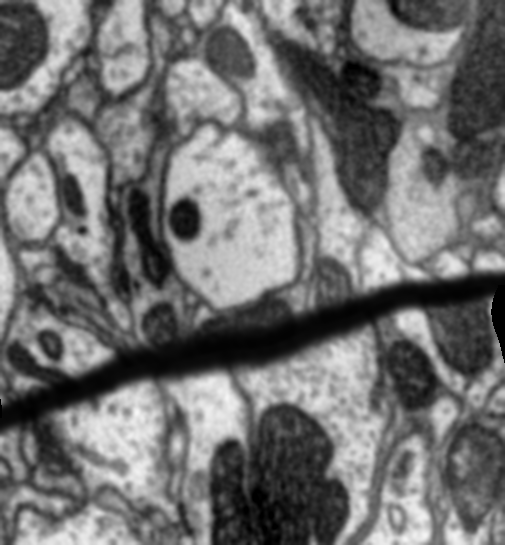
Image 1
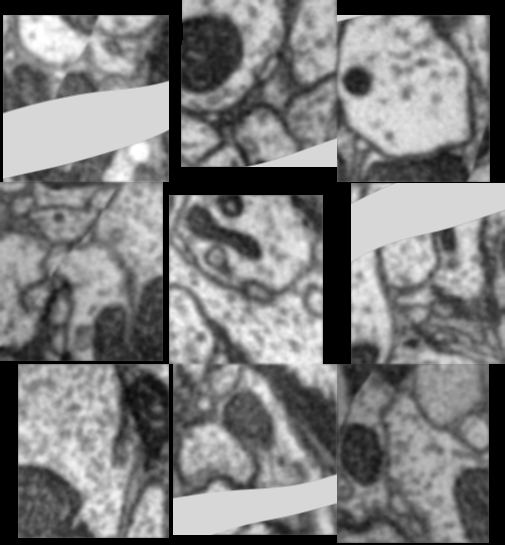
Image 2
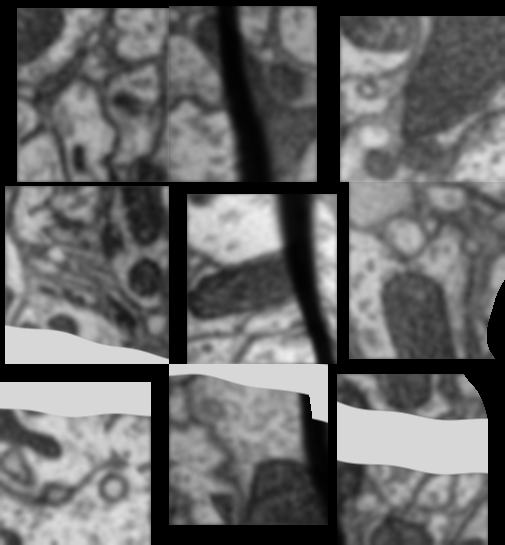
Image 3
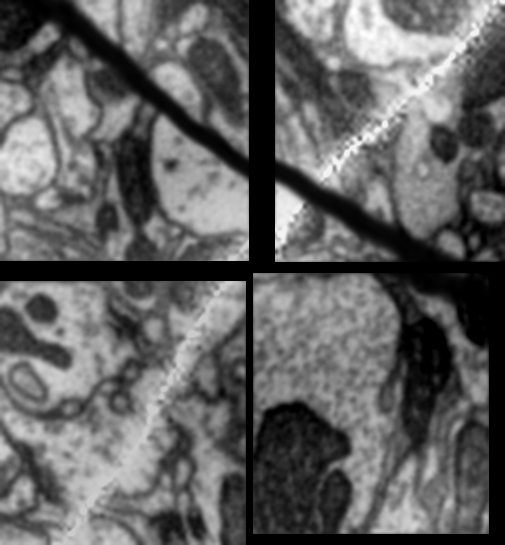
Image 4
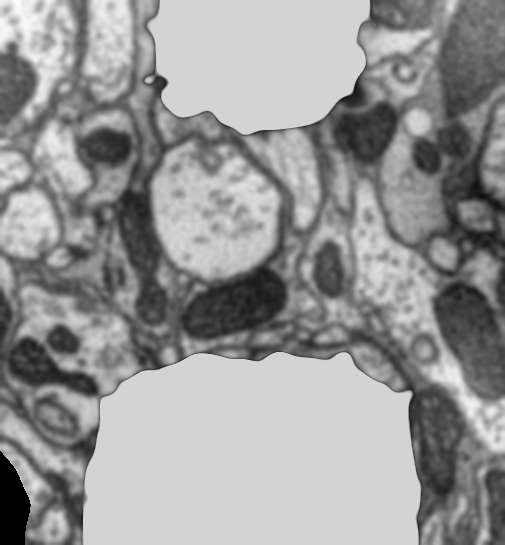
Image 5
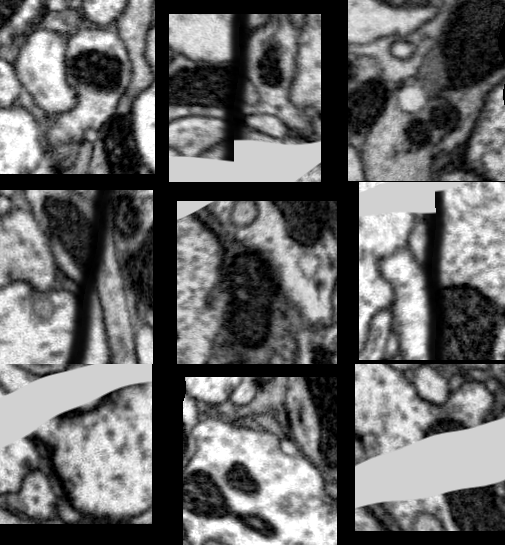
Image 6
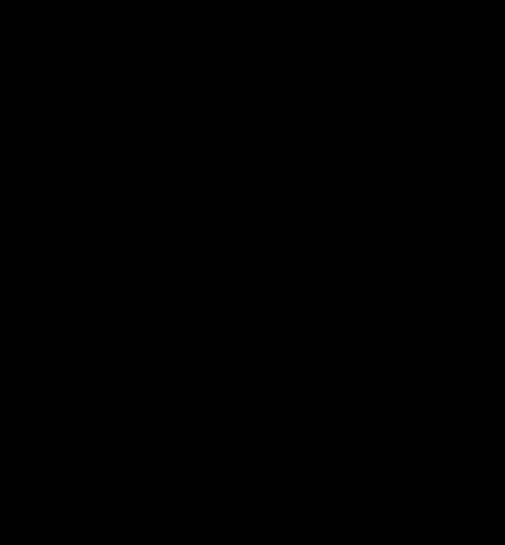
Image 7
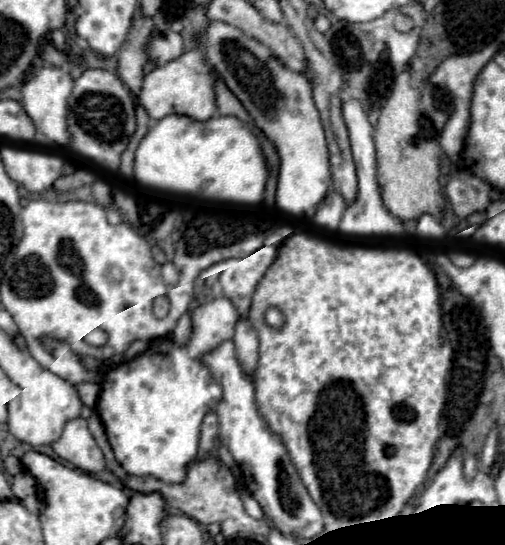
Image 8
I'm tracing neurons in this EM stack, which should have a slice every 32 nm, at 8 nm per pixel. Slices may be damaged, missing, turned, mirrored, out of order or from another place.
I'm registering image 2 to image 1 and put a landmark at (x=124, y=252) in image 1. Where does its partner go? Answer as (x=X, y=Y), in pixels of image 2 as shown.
(x=497, y=286)

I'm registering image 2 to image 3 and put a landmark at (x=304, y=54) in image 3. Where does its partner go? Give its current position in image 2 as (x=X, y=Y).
(x=43, y=53)

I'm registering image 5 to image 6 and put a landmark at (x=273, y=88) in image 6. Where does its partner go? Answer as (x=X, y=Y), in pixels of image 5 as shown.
(x=332, y=294)

